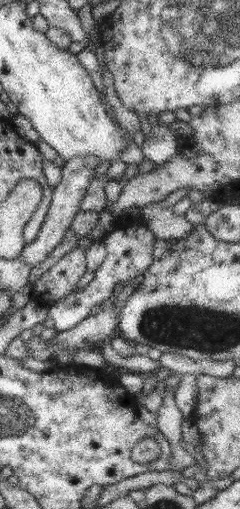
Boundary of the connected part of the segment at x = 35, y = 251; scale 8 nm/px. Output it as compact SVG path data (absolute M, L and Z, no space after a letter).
M85 155L82 157L75 157L66 161L66 164L62 166L62 178L61 181L54 186L53 198L48 208L45 220L41 225L39 234L35 241L30 242L24 246L19 258L26 264L26 266L33 267L43 262L45 258L57 248L65 232L70 230L71 222L75 218L75 214L80 211L81 201L87 193L88 186L95 174L95 168L99 166L100 158L93 155Z

